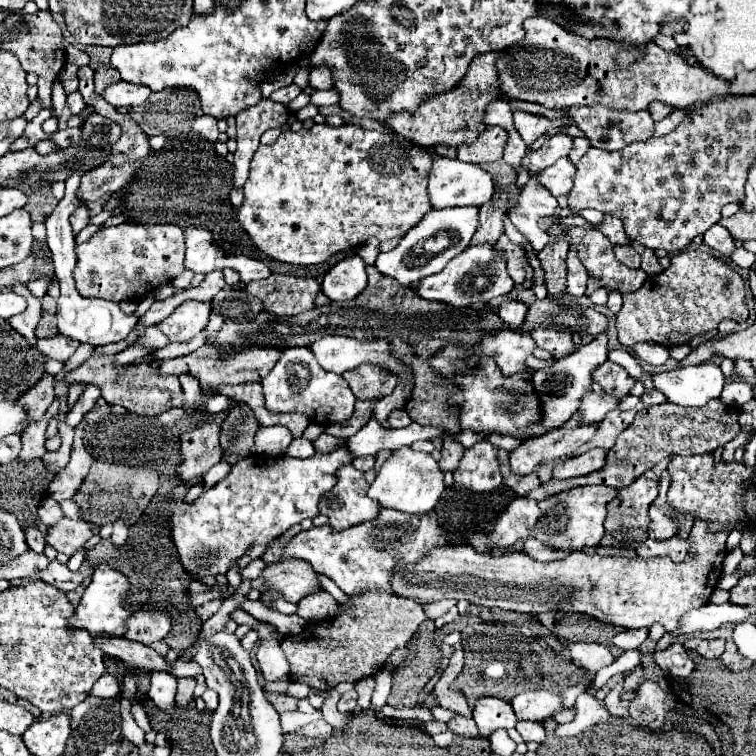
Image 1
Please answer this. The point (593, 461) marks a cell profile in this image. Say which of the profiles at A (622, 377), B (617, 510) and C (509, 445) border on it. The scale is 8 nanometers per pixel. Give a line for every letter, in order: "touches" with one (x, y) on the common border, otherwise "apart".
A: apart
B: apart
C: apart

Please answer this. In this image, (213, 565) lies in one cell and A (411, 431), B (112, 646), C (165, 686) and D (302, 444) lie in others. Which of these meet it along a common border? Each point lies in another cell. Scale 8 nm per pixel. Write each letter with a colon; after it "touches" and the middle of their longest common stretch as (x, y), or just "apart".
A: touches (348, 451)
B: apart
C: apart
D: touches (299, 458)

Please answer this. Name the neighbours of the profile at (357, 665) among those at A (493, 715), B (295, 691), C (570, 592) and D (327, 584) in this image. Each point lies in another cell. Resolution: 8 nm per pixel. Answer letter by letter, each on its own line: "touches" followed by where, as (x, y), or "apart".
A: apart
B: touches (302, 682)
C: touches (406, 599)
D: touches (351, 602)

